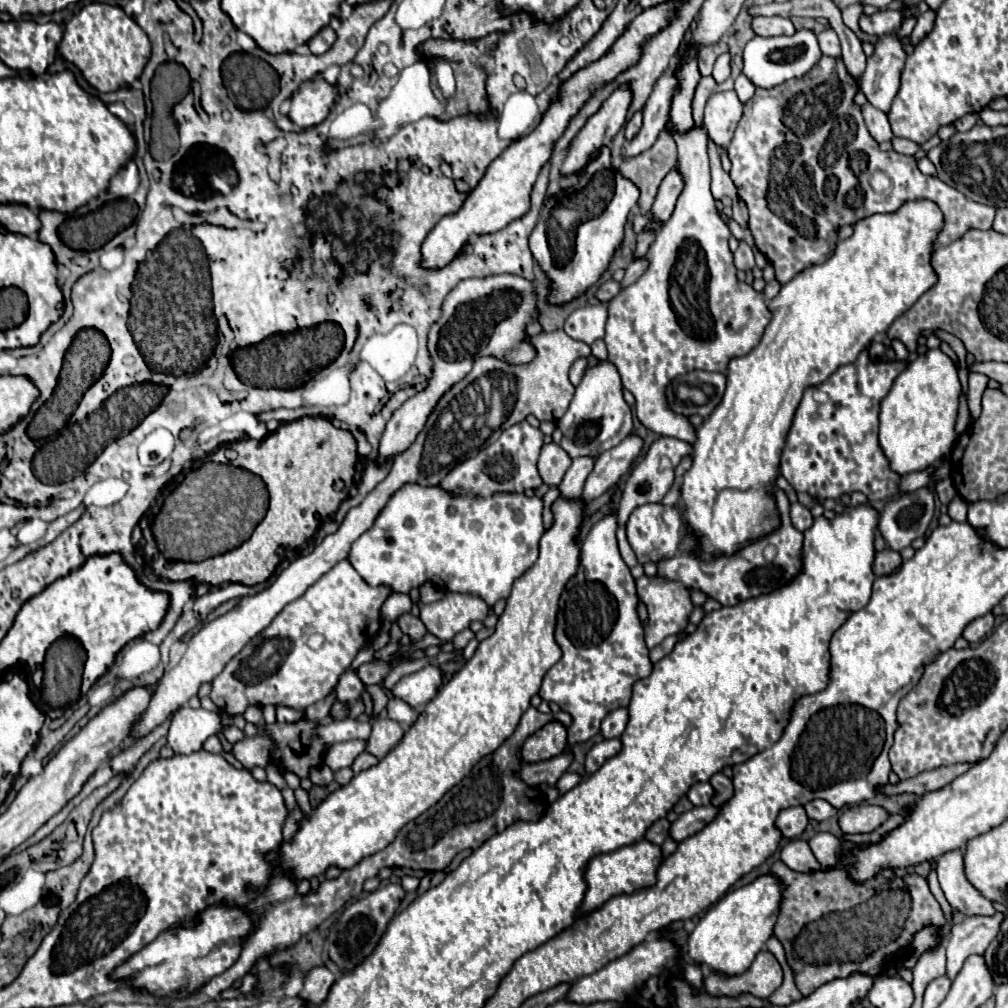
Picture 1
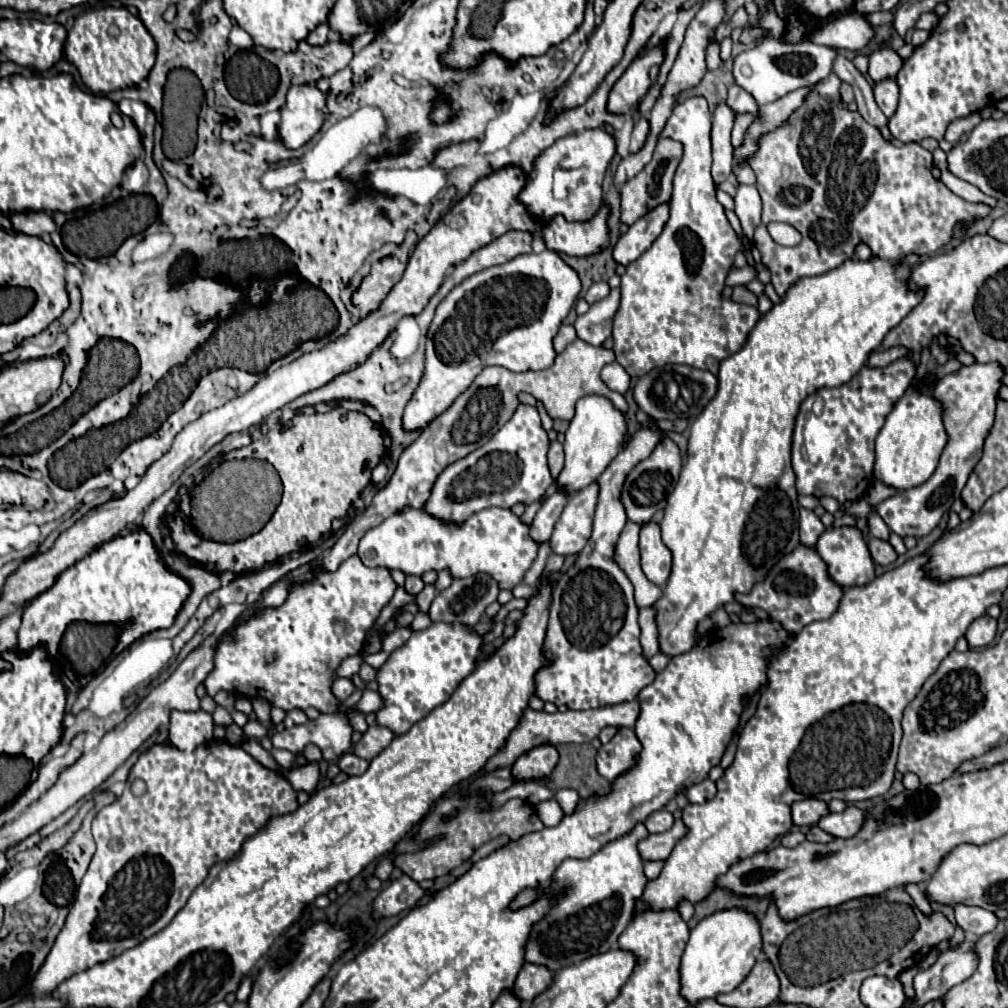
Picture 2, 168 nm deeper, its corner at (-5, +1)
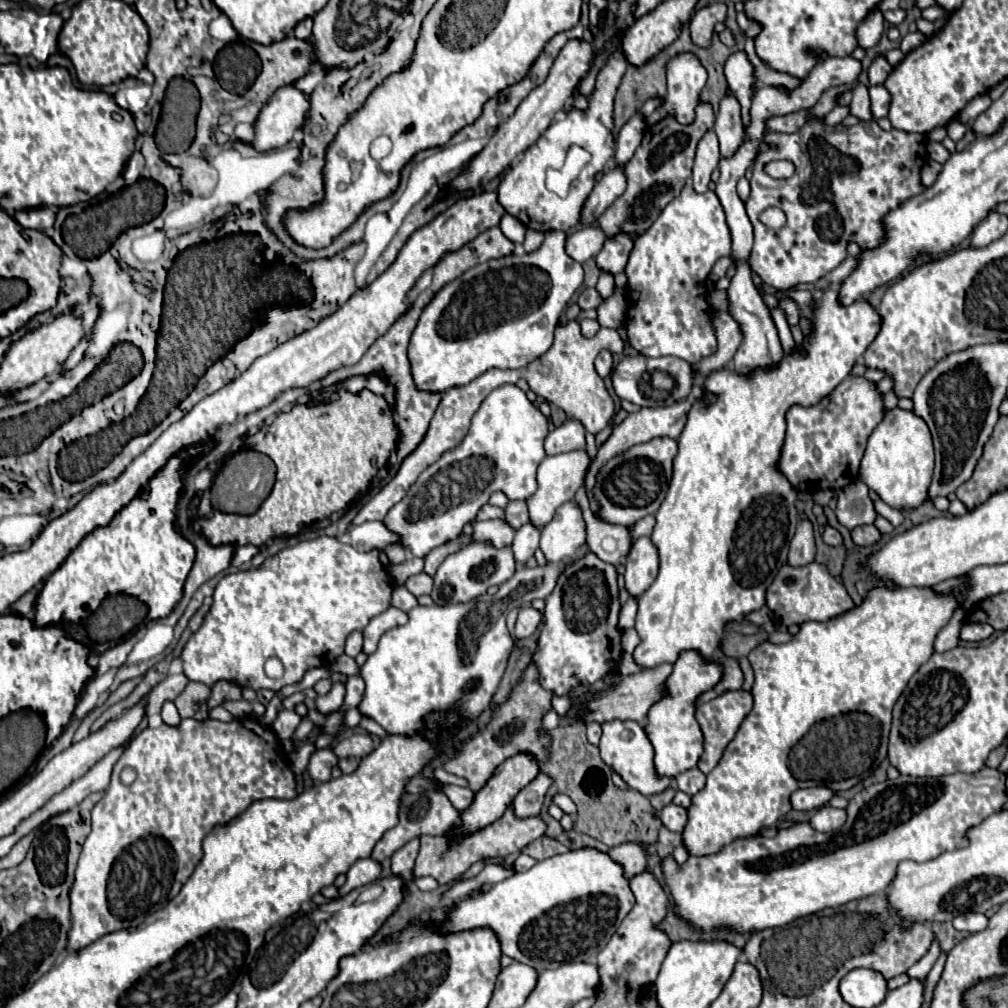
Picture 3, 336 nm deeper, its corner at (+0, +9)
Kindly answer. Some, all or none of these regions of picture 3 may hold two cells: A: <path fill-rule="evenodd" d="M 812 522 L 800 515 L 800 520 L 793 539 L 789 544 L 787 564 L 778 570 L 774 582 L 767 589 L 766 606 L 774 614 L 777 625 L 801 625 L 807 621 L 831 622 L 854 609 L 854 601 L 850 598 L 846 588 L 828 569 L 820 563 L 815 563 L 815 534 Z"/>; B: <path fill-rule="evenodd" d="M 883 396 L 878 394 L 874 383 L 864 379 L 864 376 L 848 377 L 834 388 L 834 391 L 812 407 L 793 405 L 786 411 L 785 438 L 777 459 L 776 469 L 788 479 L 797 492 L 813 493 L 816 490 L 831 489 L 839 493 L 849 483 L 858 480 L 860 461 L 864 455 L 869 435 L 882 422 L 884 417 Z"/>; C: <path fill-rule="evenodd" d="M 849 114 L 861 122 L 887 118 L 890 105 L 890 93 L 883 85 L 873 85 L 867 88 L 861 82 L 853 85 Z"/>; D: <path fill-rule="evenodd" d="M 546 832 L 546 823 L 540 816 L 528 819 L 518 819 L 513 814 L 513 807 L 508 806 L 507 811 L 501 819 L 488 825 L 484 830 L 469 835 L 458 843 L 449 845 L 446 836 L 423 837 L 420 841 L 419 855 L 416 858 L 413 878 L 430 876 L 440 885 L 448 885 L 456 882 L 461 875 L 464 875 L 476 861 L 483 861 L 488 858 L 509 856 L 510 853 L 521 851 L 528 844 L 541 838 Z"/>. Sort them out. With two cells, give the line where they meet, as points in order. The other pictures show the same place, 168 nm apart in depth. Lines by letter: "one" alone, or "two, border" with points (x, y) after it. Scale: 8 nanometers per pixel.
A: two, border (813, 562), (802, 566), (786, 564)
B: one
C: two, border (869, 88), (869, 109), (873, 119)
D: one

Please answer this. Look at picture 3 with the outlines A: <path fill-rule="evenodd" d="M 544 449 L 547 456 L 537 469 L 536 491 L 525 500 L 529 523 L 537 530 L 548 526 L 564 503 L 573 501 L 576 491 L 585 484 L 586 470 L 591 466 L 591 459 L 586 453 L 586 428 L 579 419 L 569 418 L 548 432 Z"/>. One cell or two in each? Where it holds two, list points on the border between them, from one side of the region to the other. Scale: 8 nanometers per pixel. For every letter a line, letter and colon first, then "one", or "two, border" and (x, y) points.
A: two, border (585, 450), (569, 450), (547, 456)

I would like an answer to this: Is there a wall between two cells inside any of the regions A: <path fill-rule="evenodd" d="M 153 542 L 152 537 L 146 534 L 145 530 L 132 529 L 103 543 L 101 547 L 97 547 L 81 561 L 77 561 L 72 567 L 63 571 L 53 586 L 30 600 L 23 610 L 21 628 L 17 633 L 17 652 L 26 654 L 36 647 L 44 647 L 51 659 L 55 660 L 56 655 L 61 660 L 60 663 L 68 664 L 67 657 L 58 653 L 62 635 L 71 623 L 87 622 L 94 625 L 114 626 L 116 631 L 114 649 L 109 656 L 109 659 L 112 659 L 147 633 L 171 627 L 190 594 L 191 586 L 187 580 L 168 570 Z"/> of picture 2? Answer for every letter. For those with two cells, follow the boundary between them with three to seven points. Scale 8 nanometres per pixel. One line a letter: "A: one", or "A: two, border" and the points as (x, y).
A: one

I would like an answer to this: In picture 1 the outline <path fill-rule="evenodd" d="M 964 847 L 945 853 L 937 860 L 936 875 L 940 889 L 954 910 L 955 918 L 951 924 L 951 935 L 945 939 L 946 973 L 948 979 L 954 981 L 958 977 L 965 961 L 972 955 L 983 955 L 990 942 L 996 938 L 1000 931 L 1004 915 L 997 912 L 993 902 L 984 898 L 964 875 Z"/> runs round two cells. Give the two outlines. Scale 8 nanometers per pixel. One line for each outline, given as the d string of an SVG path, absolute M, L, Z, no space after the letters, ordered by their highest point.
M964 847L945 853L937 860L936 875L940 889L954 913L964 917L994 916L993 902L984 898L964 875Z
M955 915L951 924L951 935L945 939L946 973L954 981L965 961L972 955L983 955L990 942L1000 931L1004 915L964 917Z

